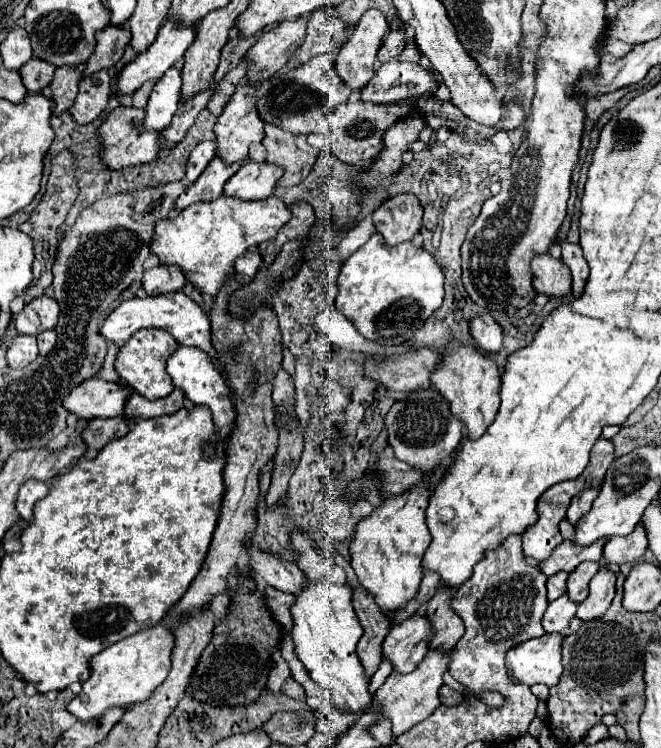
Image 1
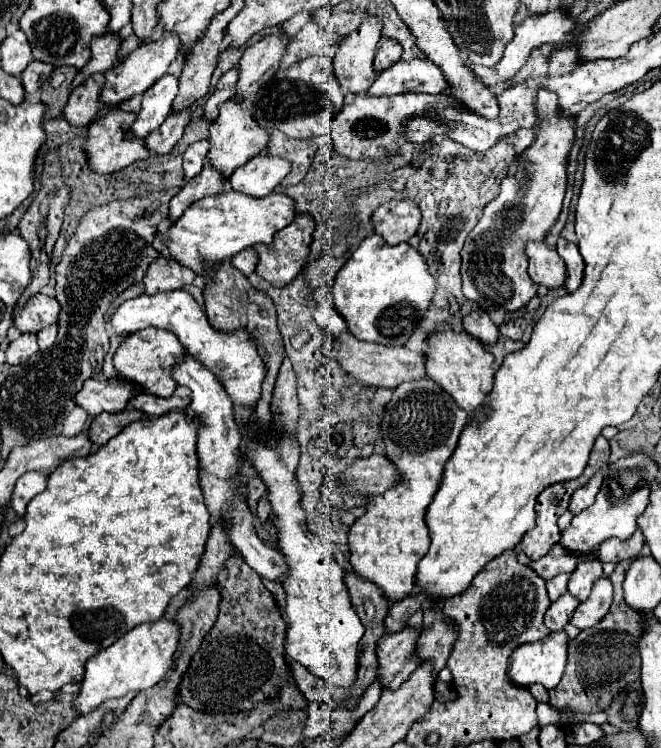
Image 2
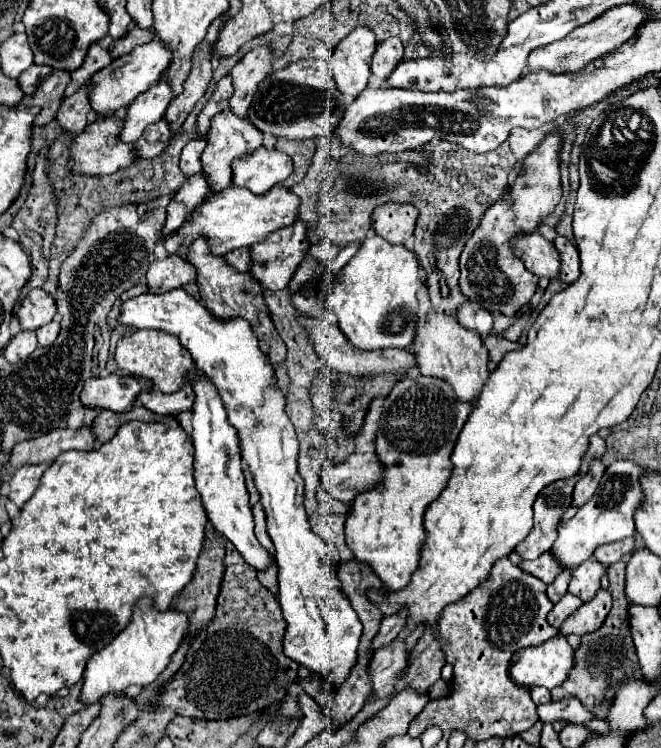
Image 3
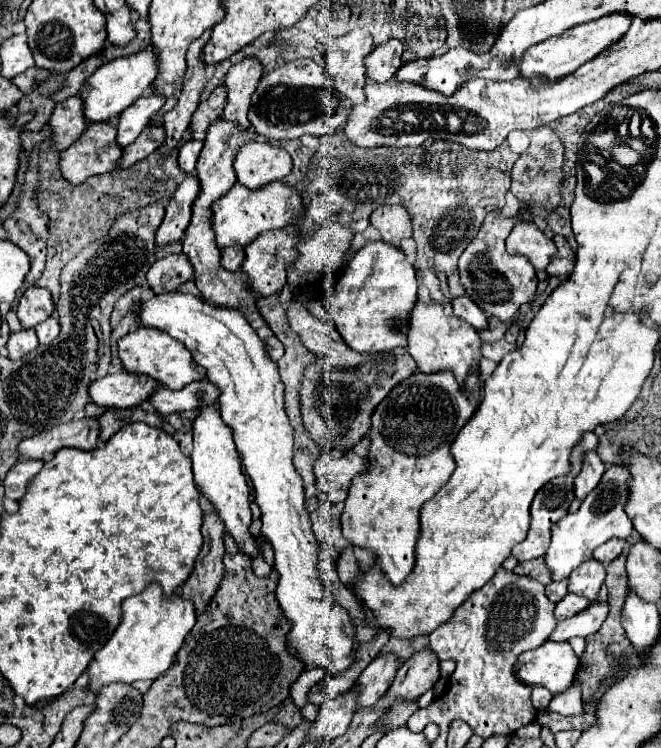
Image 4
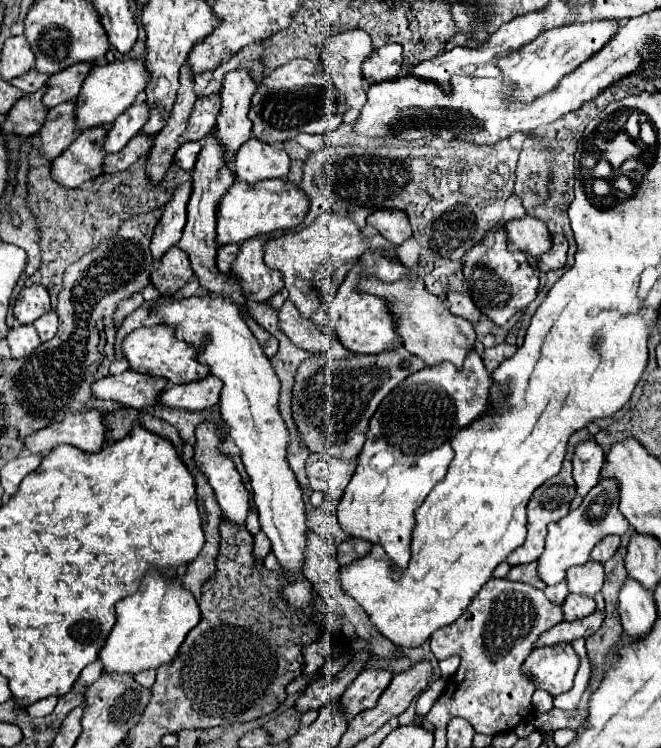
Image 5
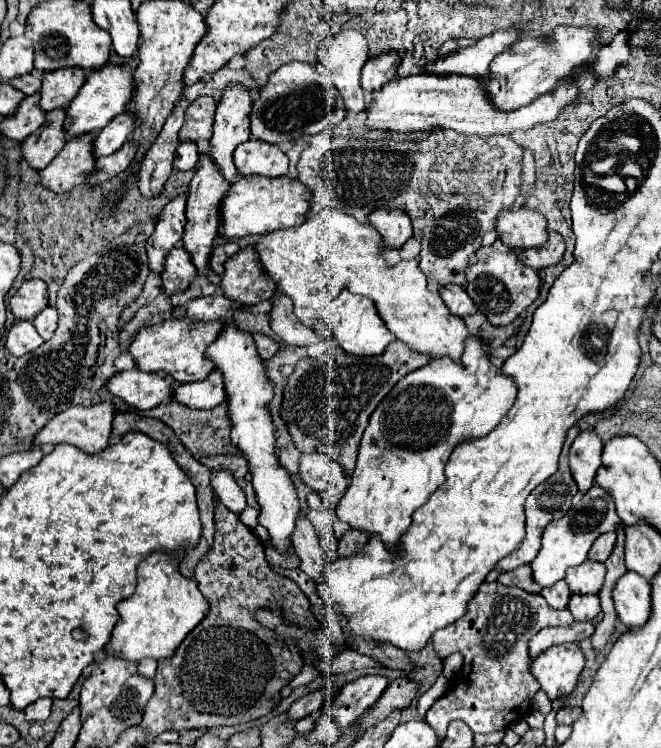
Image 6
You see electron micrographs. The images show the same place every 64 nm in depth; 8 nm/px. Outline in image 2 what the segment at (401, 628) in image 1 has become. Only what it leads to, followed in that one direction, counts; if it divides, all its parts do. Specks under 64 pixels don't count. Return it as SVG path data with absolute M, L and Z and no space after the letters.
M404 628L404 632L398 632L396 636L384 636L378 642L376 676L382 688L398 688L418 668L418 658L412 656L418 636L418 630Z

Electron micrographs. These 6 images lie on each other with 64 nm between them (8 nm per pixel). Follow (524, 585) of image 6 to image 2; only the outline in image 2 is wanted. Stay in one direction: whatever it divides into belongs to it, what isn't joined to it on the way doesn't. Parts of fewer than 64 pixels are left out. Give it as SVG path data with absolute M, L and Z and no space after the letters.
M556 544L556 546L552 546L552 548L548 550L546 556L542 556L542 558L536 560L536 562L530 562L528 566L530 566L540 578L550 580L550 578L554 578L554 576L560 574L560 572L572 572L578 562L580 562L580 558L568 556L568 554L564 552L564 548L560 548L560 546Z

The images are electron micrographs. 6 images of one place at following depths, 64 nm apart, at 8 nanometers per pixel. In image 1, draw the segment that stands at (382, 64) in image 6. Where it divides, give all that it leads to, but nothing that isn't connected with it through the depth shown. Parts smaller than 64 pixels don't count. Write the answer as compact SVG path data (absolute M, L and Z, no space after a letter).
M404 30L390 32L390 34L384 38L384 44L380 46L378 60L380 60L380 62L388 62L388 60L400 56L400 52L404 50L404 42L406 42L406 32L404 32Z

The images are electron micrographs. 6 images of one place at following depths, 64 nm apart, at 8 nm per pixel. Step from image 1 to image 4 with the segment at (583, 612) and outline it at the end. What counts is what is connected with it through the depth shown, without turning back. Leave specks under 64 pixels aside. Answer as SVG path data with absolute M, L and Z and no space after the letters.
M592 604L588 612L580 612L580 616L572 616L558 622L556 630L552 632L552 636L548 636L548 640L564 642L574 636L586 638L590 634L596 634L596 630L602 626L606 616L608 616L608 604Z

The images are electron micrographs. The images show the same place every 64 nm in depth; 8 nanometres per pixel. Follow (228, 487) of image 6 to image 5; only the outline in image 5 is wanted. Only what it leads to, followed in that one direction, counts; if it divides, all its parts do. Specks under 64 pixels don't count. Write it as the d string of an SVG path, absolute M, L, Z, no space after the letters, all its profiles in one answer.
M200 424L200 432L196 432L196 464L200 464L200 472L204 472L204 476L208 476L208 482L210 486L214 488L214 494L216 494L216 500L222 508L222 512L228 516L228 520L232 520L234 524L244 524L244 518L246 514L250 512L250 506L248 506L248 492L240 480L240 474L234 466L234 462L224 456L220 452L220 434L218 434L218 428L214 424Z

